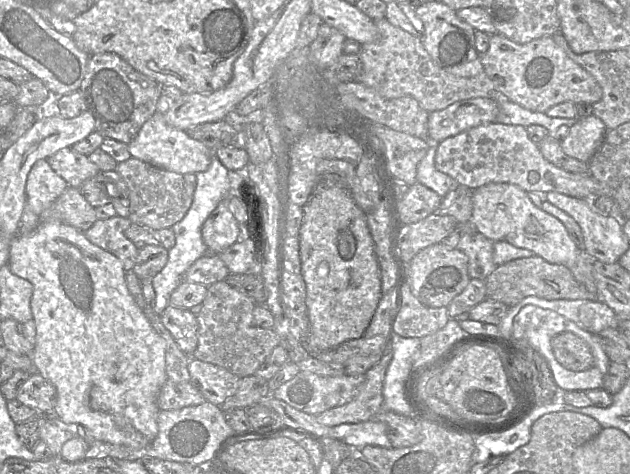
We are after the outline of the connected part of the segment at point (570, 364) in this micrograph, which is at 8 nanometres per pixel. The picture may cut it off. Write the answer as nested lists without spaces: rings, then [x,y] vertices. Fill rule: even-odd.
[[[572,332],[555,335],[551,346],[556,360],[567,370],[580,372],[597,366],[590,346]]]

